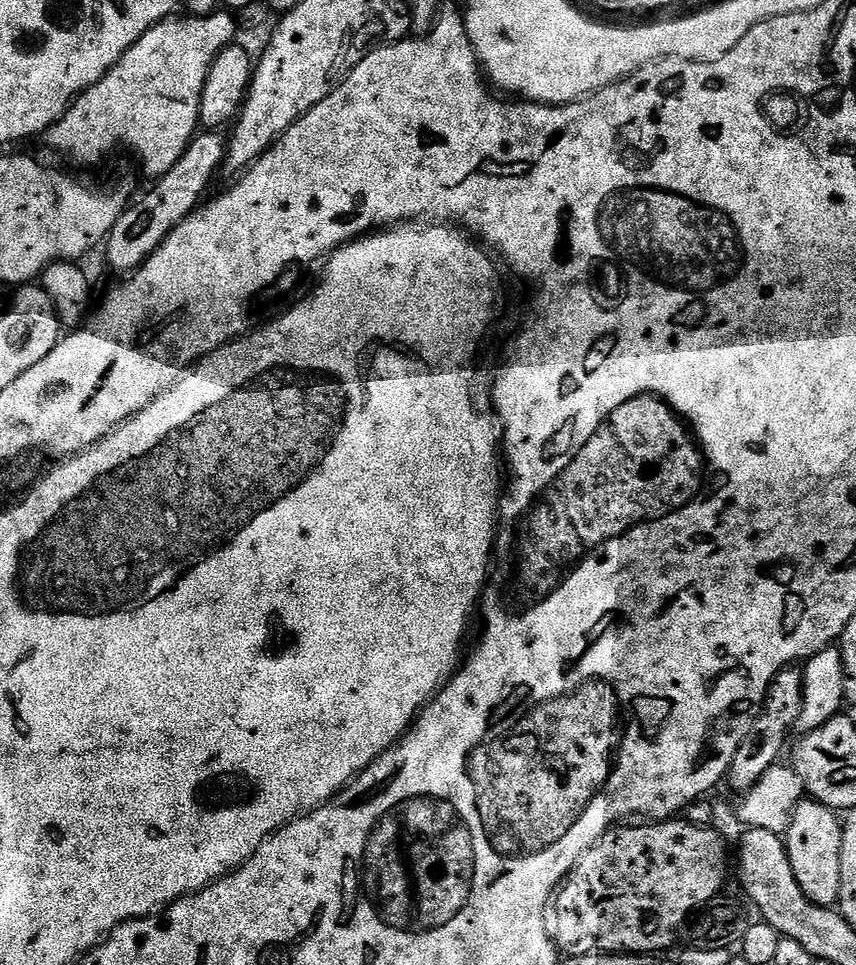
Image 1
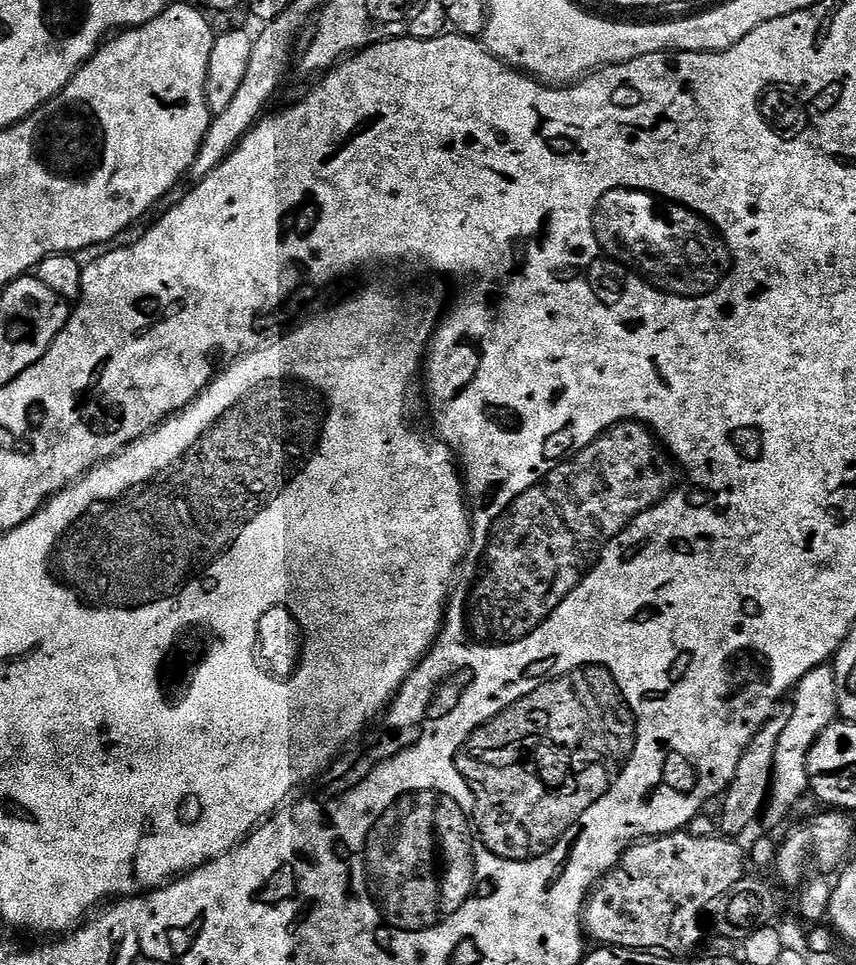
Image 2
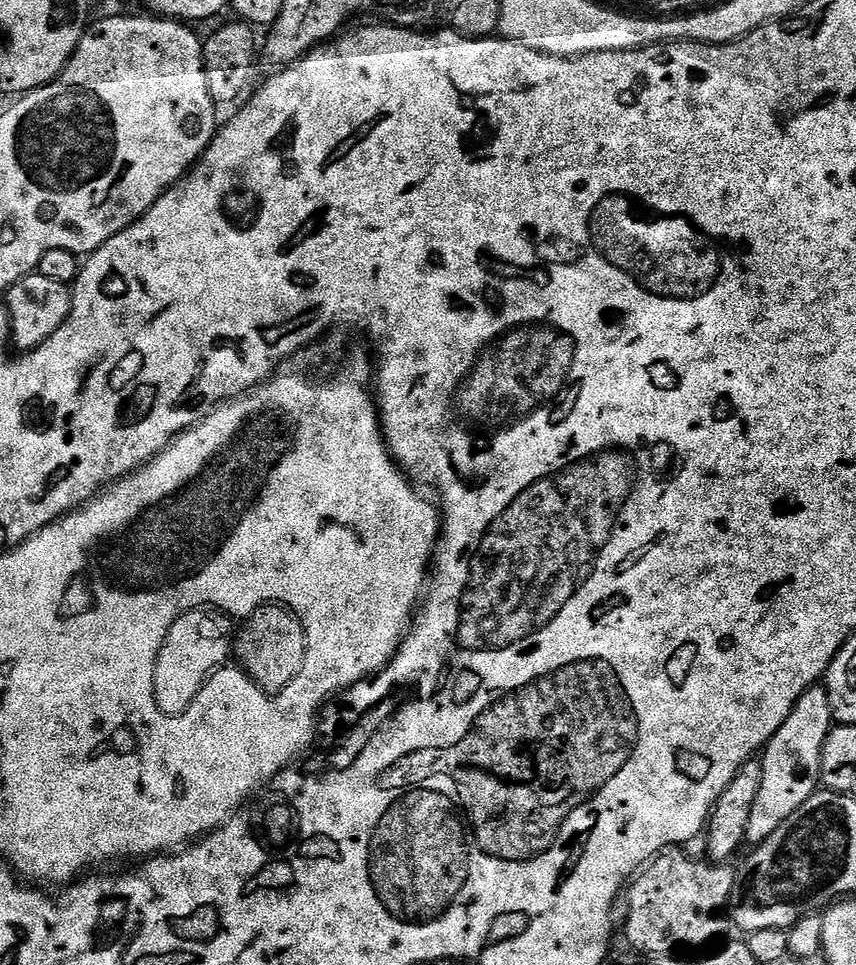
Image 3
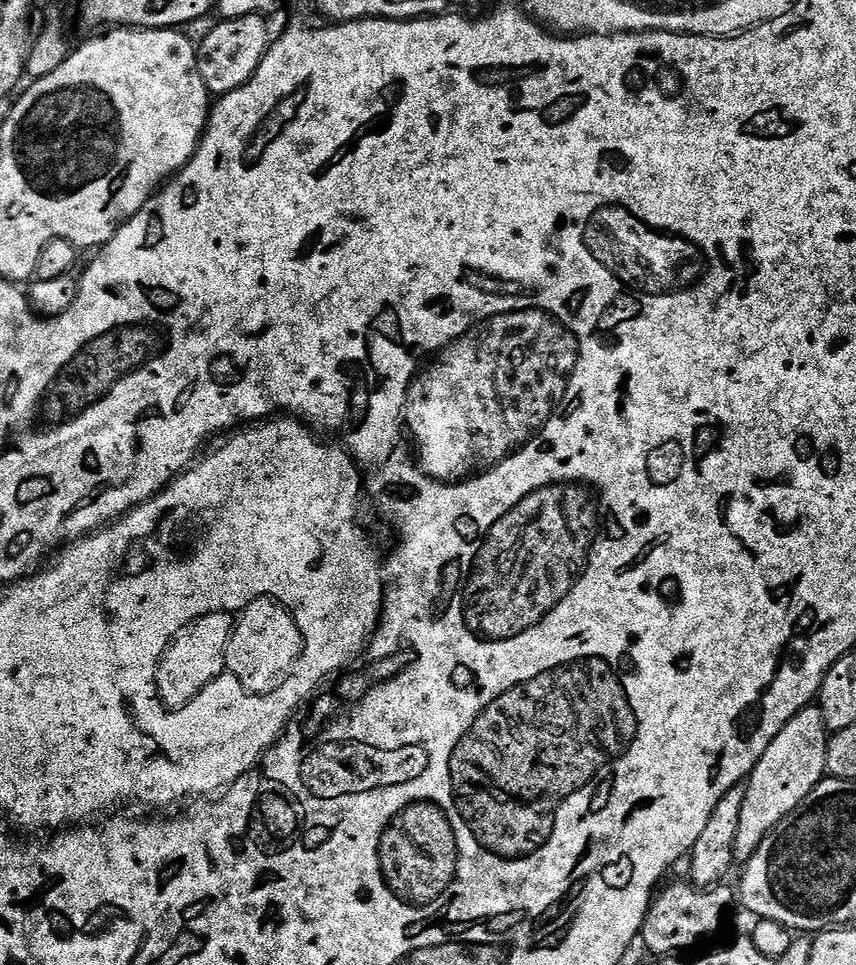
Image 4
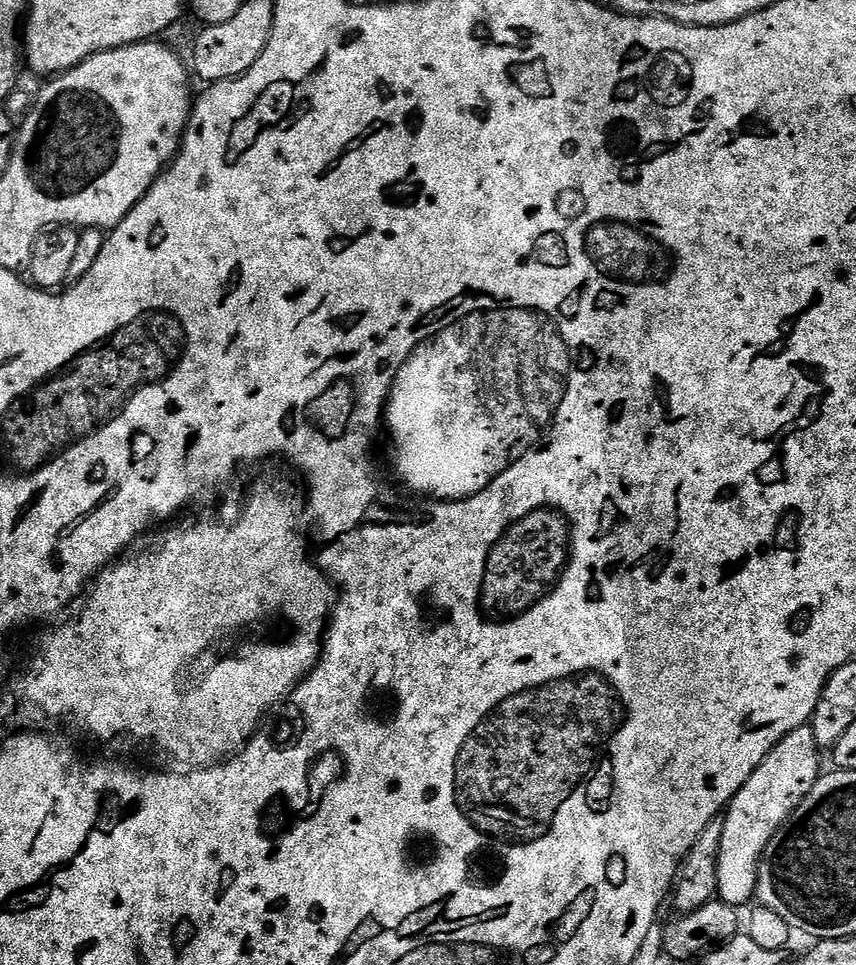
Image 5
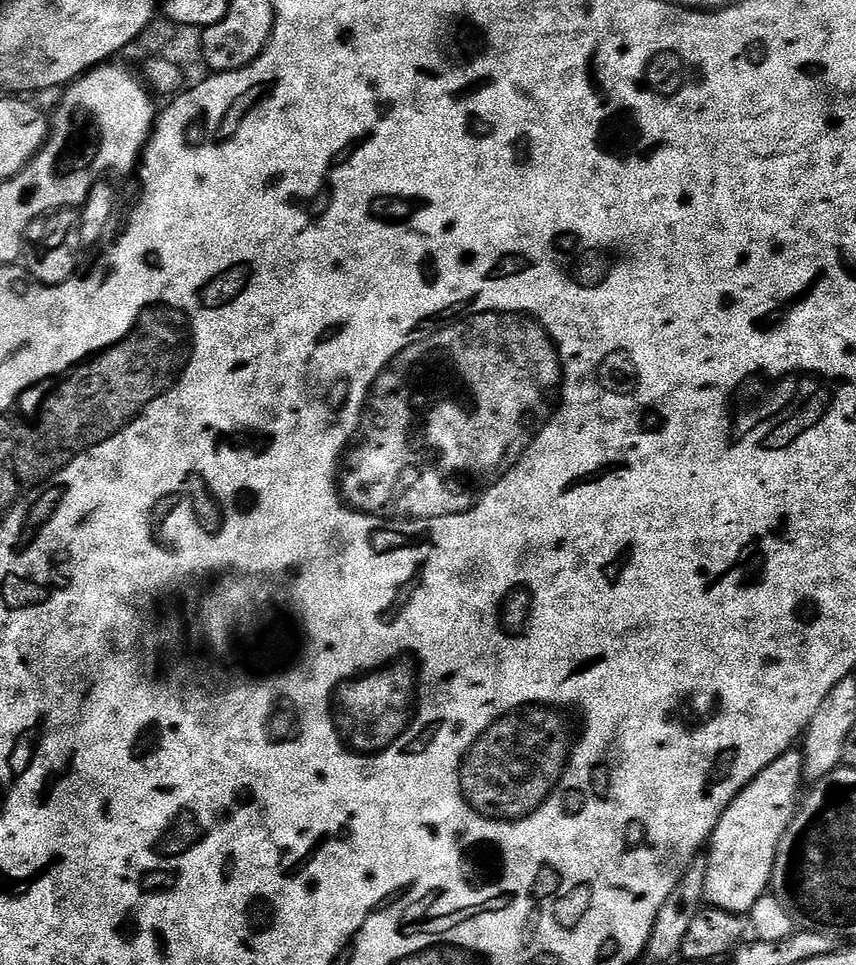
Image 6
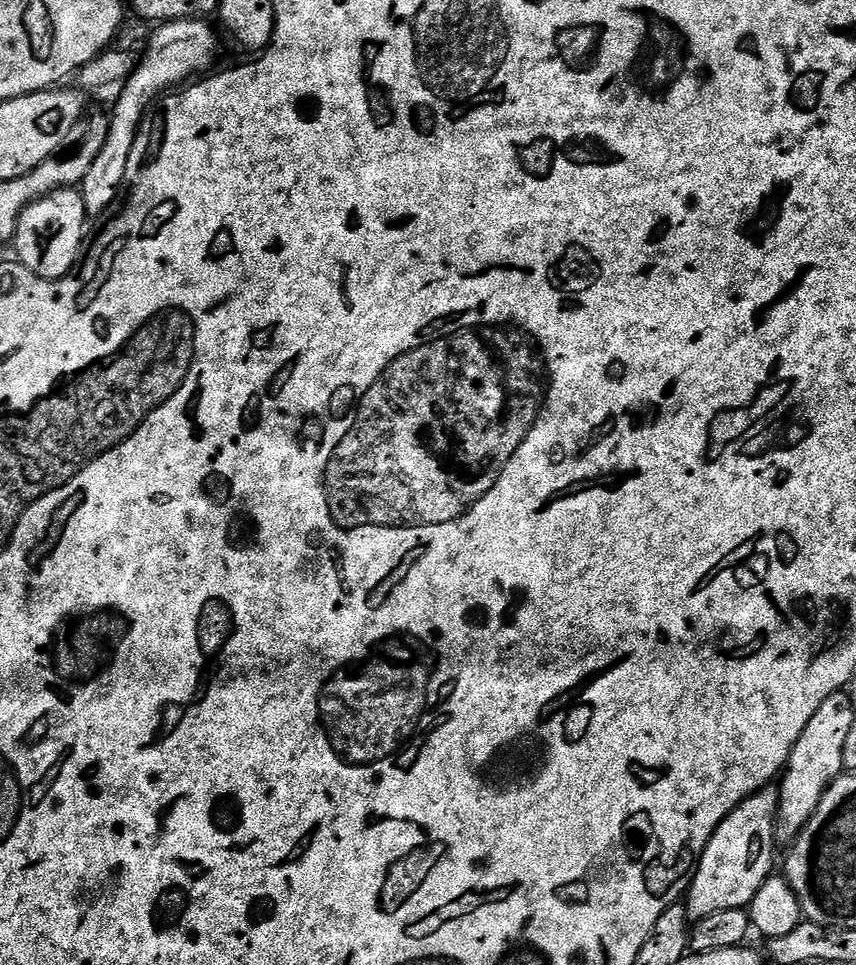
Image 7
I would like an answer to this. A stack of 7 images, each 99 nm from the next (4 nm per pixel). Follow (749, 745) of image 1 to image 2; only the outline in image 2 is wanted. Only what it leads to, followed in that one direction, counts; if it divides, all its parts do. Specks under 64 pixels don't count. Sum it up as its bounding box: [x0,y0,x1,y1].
[719,710,790,838]

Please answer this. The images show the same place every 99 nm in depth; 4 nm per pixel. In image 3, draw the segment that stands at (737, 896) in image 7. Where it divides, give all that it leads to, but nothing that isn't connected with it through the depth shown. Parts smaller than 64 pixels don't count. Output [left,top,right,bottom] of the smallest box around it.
[746,686,834,846]

